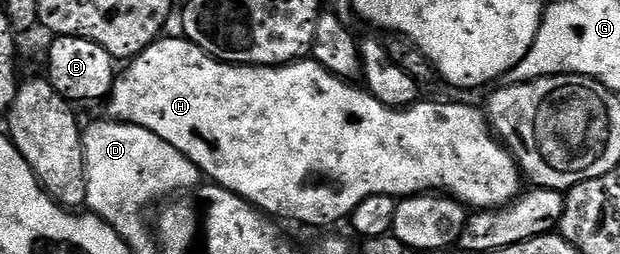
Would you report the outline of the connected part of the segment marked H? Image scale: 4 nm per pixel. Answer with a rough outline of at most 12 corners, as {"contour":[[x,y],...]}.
{"contour":[[161,36],[112,85],[273,219],[522,193],[485,111]]}

